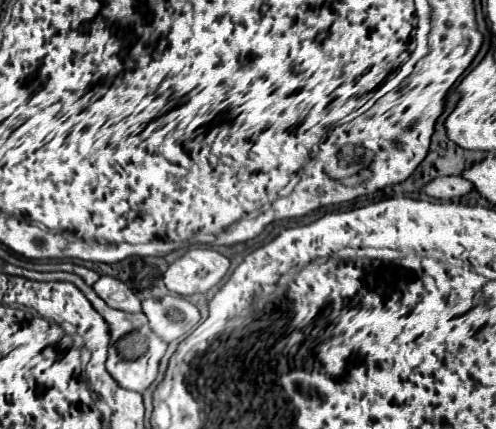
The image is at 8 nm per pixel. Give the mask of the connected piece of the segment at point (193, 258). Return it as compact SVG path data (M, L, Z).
M194 247L180 259L170 263L164 273L164 283L172 293L196 295L206 293L222 281L230 261L210 247Z

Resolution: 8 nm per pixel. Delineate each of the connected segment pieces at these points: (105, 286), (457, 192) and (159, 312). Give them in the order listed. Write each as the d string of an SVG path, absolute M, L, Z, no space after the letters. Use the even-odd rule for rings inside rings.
M100 277L98 283L92 285L96 295L104 299L112 309L122 309L126 313L138 313L140 301L138 297L126 287L126 283L114 279L114 277Z
M460 175L456 177L436 177L430 183L424 185L424 193L434 197L434 199L442 199L442 201L450 201L454 197L462 197L472 189L472 183L468 183L466 179L462 179Z
M166 295L160 299L144 299L142 311L148 317L150 329L166 343L176 341L192 331L200 321L198 309L182 297Z

